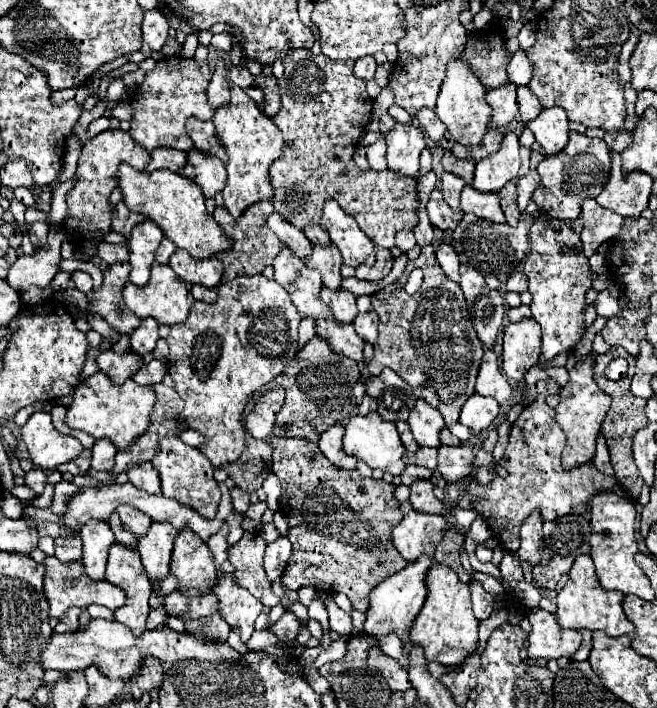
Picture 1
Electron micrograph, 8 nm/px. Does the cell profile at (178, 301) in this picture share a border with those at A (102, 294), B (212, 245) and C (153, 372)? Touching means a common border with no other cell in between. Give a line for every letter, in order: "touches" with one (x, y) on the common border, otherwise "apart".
A: touches (126, 304)
B: apart
C: apart

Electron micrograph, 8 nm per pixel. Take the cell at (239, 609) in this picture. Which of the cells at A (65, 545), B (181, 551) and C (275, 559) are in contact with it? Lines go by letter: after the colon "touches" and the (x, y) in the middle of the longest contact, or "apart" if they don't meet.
A: apart
B: touches (215, 583)
C: apart

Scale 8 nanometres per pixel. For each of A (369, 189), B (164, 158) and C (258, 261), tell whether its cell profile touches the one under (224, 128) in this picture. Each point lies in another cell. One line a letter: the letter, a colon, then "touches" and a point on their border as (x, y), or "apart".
A: touches (277, 157)
B: apart
C: touches (245, 209)

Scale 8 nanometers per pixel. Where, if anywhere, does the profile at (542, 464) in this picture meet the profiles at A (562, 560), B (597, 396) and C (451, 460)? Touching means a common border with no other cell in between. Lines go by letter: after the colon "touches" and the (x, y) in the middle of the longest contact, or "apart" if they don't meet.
A: touches (565, 515)
B: touches (565, 445)
C: touches (465, 477)

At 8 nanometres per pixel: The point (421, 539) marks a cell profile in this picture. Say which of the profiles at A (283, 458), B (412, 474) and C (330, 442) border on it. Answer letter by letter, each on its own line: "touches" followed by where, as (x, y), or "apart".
A: touches (394, 545)
B: apart
C: apart

